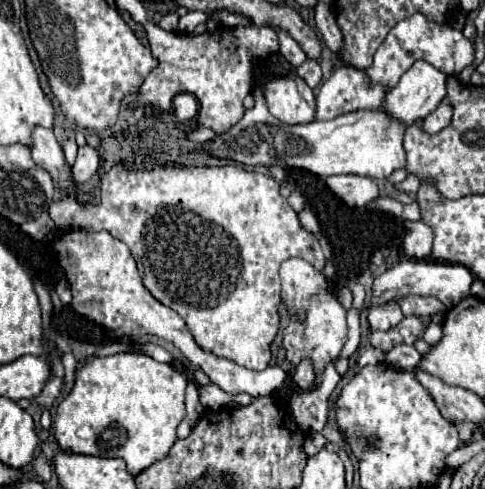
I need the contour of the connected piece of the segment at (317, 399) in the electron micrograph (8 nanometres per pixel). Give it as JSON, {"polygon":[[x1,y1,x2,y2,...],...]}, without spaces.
{"polygon":[[329,365,325,367,323,383,313,393,295,393,291,397,289,409,295,421,299,423,299,427,303,427,307,435,323,431,327,423,327,399,333,393,333,389,337,387,339,379,341,375,335,371,333,365]]}

